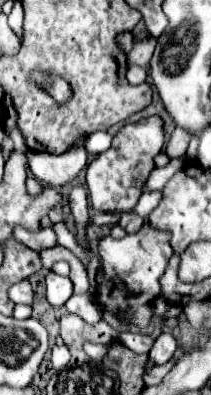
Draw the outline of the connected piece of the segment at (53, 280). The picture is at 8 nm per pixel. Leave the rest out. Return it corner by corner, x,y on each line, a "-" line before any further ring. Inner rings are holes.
48,272
48,276
46,276
46,298
48,298
48,302
54,308
62,308
70,296
72,296
70,278

